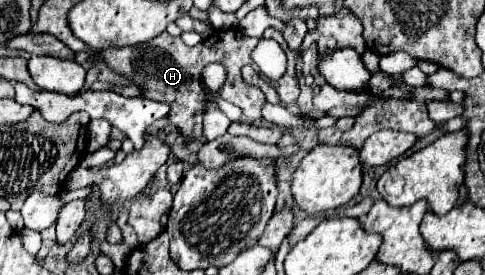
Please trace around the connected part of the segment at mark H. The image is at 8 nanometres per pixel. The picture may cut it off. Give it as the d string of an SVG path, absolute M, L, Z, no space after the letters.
M222 29L214 31L210 37L206 37L196 47L186 47L180 37L170 37L168 33L158 35L150 43L138 45L138 47L112 47L110 51L102 51L104 61L118 73L132 79L132 83L138 83L138 87L146 87L148 99L170 103L170 115L168 121L174 123L182 135L192 135L194 139L202 137L202 117L204 117L204 99L208 103L209 98L204 95L204 89L200 85L200 73L208 63L220 61L228 69L228 81L213 96L238 105L244 115L250 119L262 119L261 109L264 103L264 95L260 89L250 87L242 79L242 67L252 65L250 53L258 45L256 37L246 37L238 29Z

